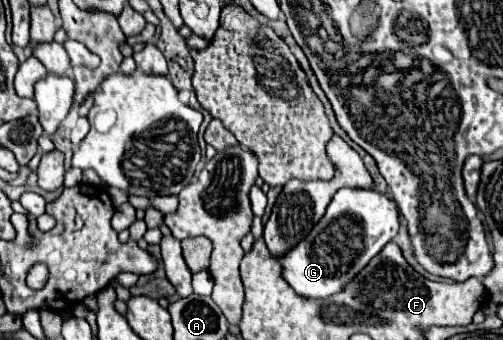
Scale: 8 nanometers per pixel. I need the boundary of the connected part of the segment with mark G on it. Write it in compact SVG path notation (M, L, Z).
M342 188L332 198L324 218L288 256L284 256L284 278L302 298L322 300L346 288L348 282L398 234L398 206L376 190Z

